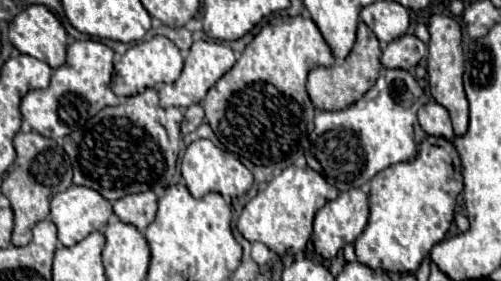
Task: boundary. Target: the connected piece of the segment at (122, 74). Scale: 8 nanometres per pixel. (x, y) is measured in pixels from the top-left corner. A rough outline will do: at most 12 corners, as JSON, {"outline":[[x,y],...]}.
{"outline":[[167,37],[127,49],[115,63],[117,97],[173,83],[181,51]]}

